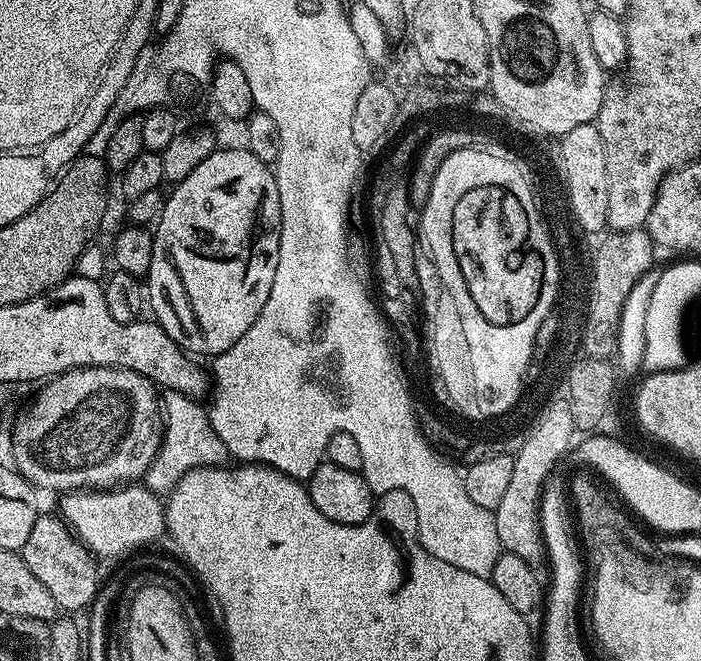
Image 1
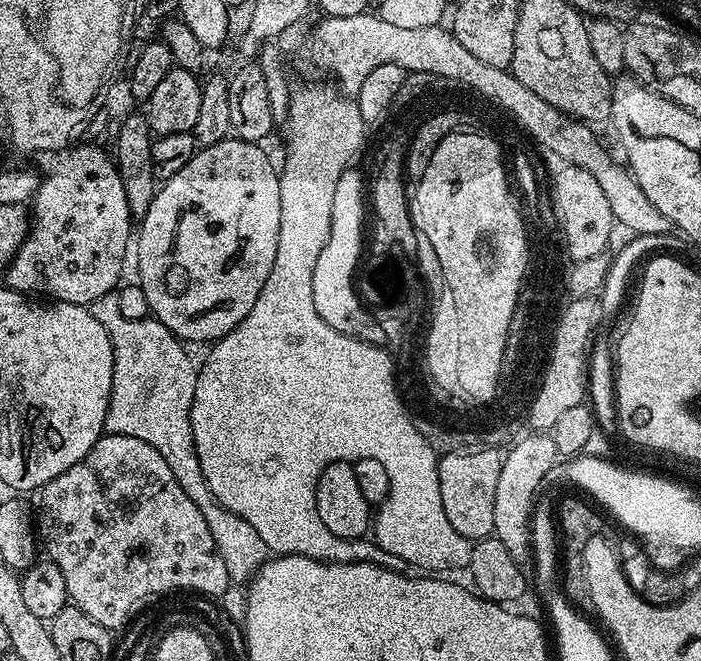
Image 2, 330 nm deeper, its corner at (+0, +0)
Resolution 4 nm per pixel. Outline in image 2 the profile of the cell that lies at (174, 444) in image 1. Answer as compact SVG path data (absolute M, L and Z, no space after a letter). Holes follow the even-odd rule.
M115 291L95 300L90 310L94 318L102 322L102 330L110 334L114 350L114 378L110 406L106 410L105 433L142 438L142 442L150 442L150 446L166 458L166 466L170 466L174 478L178 478L178 486L182 486L190 502L202 510L202 518L206 518L206 526L210 526L210 538L214 538L214 546L222 562L226 562L229 581L233 585L247 585L256 569L269 559L270 553L262 538L258 538L258 530L238 514L224 508L206 482L192 429L192 403L198 368L195 363L192 365L184 349L187 347L160 320L125 318L122 310L118 310Z

